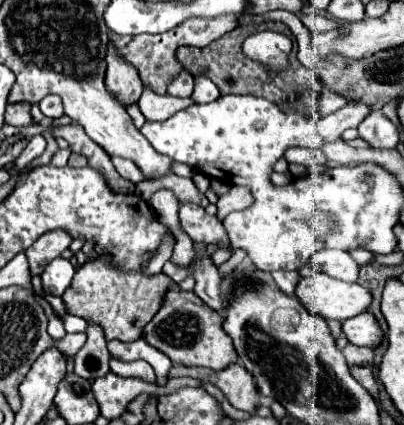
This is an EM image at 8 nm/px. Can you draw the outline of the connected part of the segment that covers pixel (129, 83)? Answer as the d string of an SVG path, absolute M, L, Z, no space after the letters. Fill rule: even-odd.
M110 44L108 46L108 70L106 70L106 86L108 92L116 94L116 98L120 98L120 102L124 102L124 106L132 106L140 100L142 94L142 82L138 76L138 70L130 64L126 64L118 54L116 48Z

